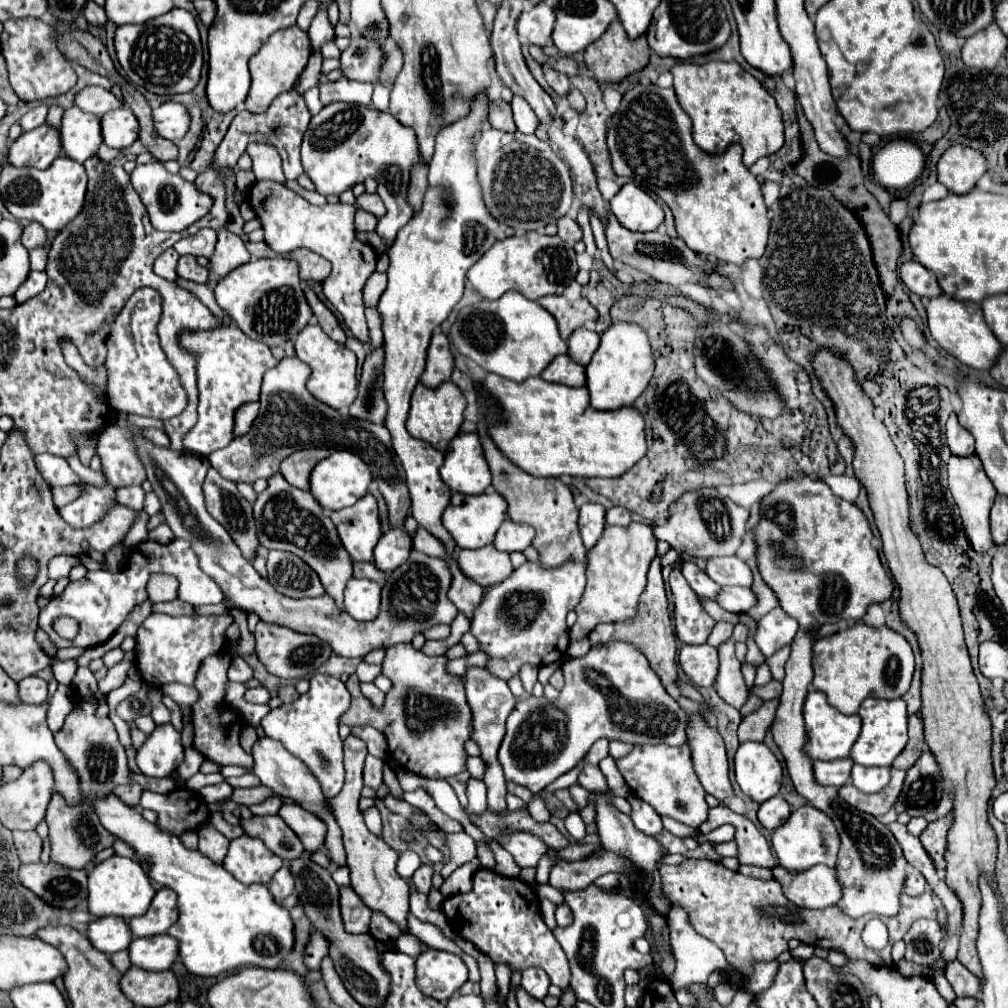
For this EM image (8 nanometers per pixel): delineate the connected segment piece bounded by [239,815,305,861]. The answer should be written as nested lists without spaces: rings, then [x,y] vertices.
[[[253,815],[249,819],[241,819],[239,825],[247,835],[263,839],[267,847],[271,847],[271,851],[275,851],[275,855],[279,855],[283,861],[299,859],[305,851],[299,837],[283,823],[283,819],[279,819],[279,815]]]

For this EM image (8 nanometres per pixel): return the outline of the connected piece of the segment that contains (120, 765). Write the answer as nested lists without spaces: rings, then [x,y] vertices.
[[[77,697],[71,713],[65,719],[65,725],[55,733],[57,747],[71,759],[71,765],[75,771],[79,771],[79,777],[83,779],[83,791],[91,791],[91,795],[109,795],[117,785],[123,783],[139,783],[143,789],[149,789],[156,793],[167,794],[175,791],[173,779],[155,779],[155,777],[143,777],[143,775],[131,775],[127,769],[127,755],[123,745],[119,743],[115,725],[109,717],[97,717],[97,703]]]

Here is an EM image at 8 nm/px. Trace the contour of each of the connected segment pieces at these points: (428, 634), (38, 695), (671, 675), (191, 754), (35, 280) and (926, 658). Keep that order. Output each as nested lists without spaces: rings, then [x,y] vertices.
[[[433,625],[431,629],[423,631],[425,639],[447,639],[449,637],[449,627],[447,625]]]
[[[27,677],[27,679],[21,679],[19,683],[19,699],[21,703],[27,703],[27,705],[41,705],[45,703],[47,699],[47,681],[45,679],[39,679],[39,677]]]
[[[655,557],[649,565],[649,575],[647,575],[647,589],[641,595],[641,605],[639,605],[639,615],[633,621],[627,623],[603,623],[599,627],[595,627],[595,631],[591,631],[589,635],[591,645],[603,645],[603,643],[611,643],[611,641],[625,641],[631,643],[635,649],[639,649],[651,669],[661,677],[663,683],[677,683],[679,673],[677,673],[677,643],[673,637],[673,625],[671,625],[671,615],[669,615],[669,601],[665,595],[665,585],[663,585],[663,577],[661,577],[661,563],[659,557]]]
[[[193,747],[185,749],[185,759],[183,759],[183,763],[179,765],[179,769],[177,769],[177,785],[179,785],[179,787],[185,787],[187,779],[193,777],[193,775],[199,771],[203,759],[205,759],[205,757],[203,757],[197,749],[193,749]]]
[[[29,273],[29,277],[23,281],[23,287],[17,289],[17,293],[13,295],[17,303],[27,301],[29,297],[35,297],[39,291],[43,291],[47,283],[47,275],[45,273]]]
[[[819,351],[813,361],[815,373],[831,397],[837,413],[837,423],[855,443],[853,469],[855,477],[865,485],[869,493],[871,511],[875,525],[883,539],[883,553],[887,565],[901,589],[901,617],[917,633],[921,655],[923,655],[923,705],[921,717],[925,725],[925,743],[933,753],[941,777],[943,791],[953,795],[953,821],[947,837],[947,885],[953,889],[957,899],[963,905],[963,931],[959,945],[959,961],[979,977],[983,983],[983,969],[977,955],[977,933],[979,933],[979,909],[981,909],[981,891],[979,877],[985,875],[997,899],[1001,893],[995,879],[995,861],[997,861],[997,835],[987,819],[987,803],[995,787],[993,761],[991,761],[991,719],[983,709],[983,697],[979,691],[977,677],[973,673],[969,653],[963,641],[961,617],[957,599],[947,583],[947,577],[937,569],[925,563],[923,551],[915,533],[909,527],[909,499],[905,491],[905,473],[903,461],[887,435],[887,429],[879,419],[875,419],[873,403],[863,395],[863,389],[855,383],[851,365],[847,365],[833,351]]]

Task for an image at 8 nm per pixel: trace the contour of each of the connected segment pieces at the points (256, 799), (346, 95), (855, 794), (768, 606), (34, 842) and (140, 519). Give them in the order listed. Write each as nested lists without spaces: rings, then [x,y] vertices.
[[[259,785],[259,787],[251,787],[251,789],[235,789],[229,797],[229,801],[235,803],[243,803],[243,805],[255,805],[261,803],[265,797],[271,797],[273,791],[267,791],[267,787]]]
[[[339,79],[335,83],[325,81],[319,85],[321,91],[321,103],[333,103],[333,101],[349,101],[349,103],[359,103],[359,105],[371,105],[371,93],[373,93],[373,83],[361,83],[361,81],[349,81],[349,79]]]
[[[891,769],[891,781],[885,789],[881,789],[879,793],[873,793],[873,795],[867,795],[867,793],[861,793],[857,787],[853,787],[851,783],[845,783],[843,787],[839,787],[839,795],[849,803],[853,805],[855,809],[859,811],[865,811],[869,815],[883,815],[887,813],[895,799],[899,797],[899,791],[903,787],[903,781],[905,781],[905,771],[897,771],[897,769]]]
[[[751,557],[747,561],[747,565],[753,569],[753,575],[755,575],[755,581],[753,581],[753,587],[755,591],[759,591],[759,603],[755,605],[755,609],[747,611],[747,615],[755,621],[759,621],[763,615],[767,615],[767,611],[775,609],[779,603],[775,603],[775,595],[771,595],[771,589],[763,583],[763,579],[759,579],[759,571],[755,571],[755,557]]]
[[[13,831],[13,841],[17,847],[17,855],[21,863],[39,863],[41,855],[41,839],[35,831]]]
[[[137,511],[137,521],[131,525],[133,529],[129,529],[129,533],[123,539],[123,545],[127,549],[131,549],[131,547],[135,547],[135,545],[139,545],[139,543],[143,543],[147,539],[147,535],[149,535],[147,521],[149,521],[149,515],[145,511],[141,511],[141,513]]]

